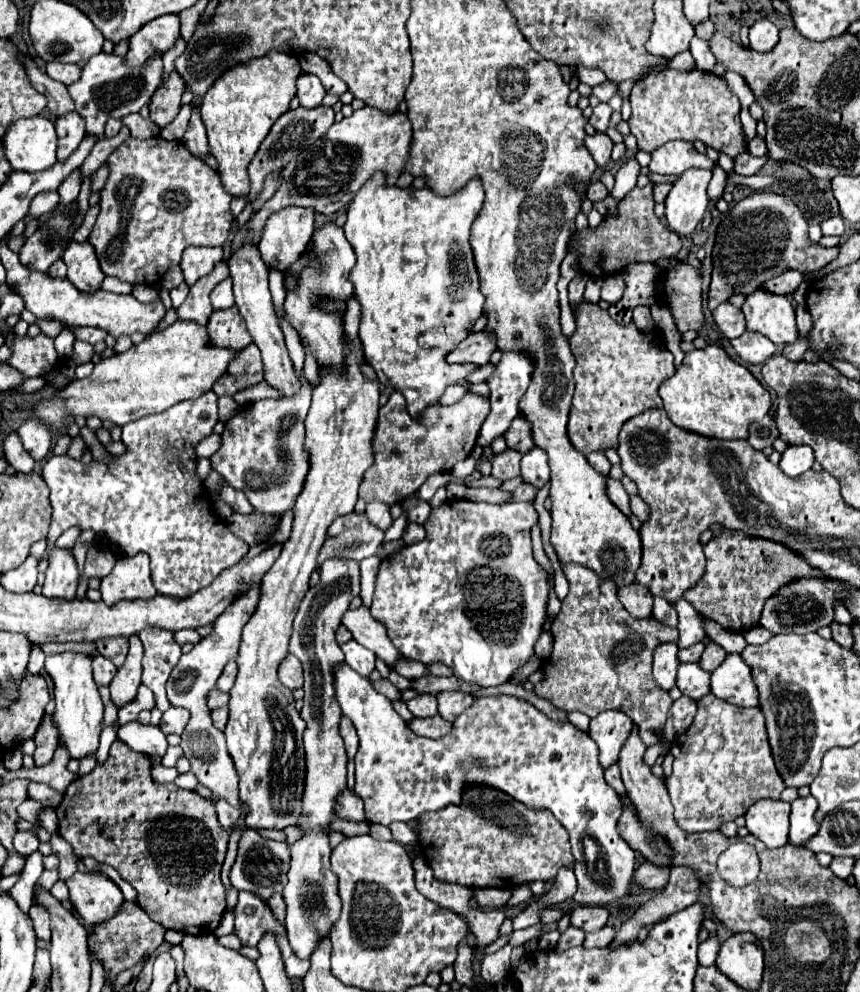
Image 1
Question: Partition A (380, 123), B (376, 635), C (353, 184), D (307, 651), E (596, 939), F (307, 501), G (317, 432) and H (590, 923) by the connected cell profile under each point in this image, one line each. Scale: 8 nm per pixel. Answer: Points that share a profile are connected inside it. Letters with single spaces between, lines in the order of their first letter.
A C
B
D
E
F G
H

